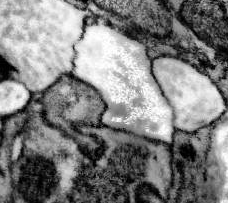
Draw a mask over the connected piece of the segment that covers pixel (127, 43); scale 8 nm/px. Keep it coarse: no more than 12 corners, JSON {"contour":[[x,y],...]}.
{"contour":[[87,26],[71,76],[101,124],[173,144],[173,110],[139,40]]}

